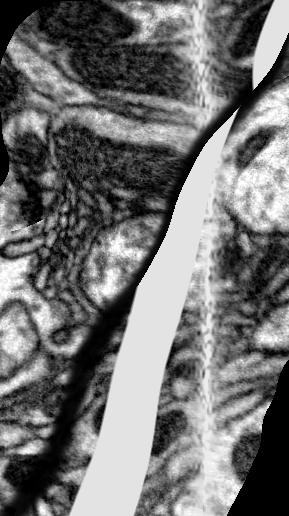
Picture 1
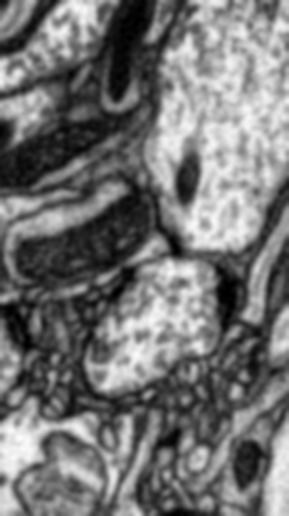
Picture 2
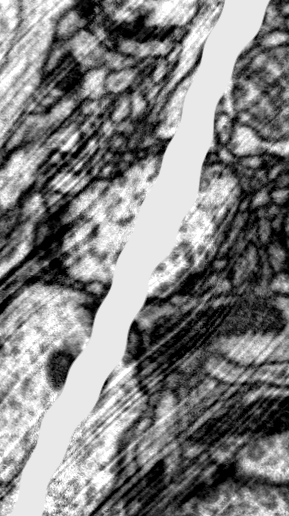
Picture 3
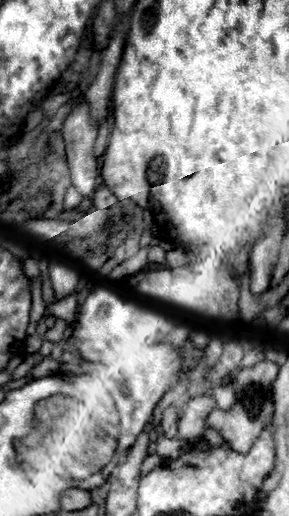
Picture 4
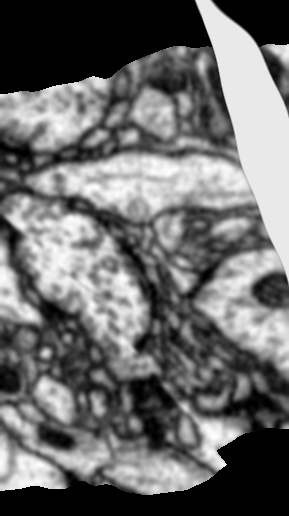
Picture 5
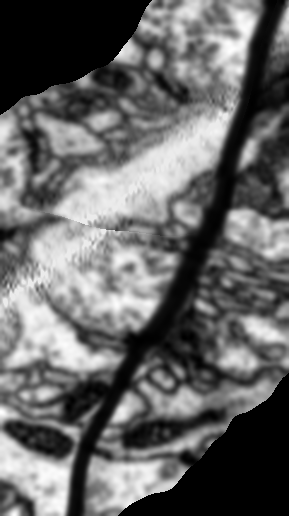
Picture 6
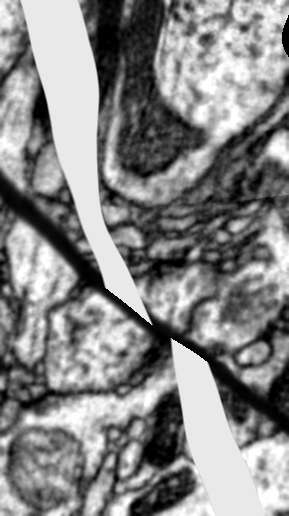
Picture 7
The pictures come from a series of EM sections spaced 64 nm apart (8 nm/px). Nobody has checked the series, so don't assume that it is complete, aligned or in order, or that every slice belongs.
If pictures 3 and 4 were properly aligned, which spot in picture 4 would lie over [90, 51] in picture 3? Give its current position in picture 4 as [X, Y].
[236, 434]

